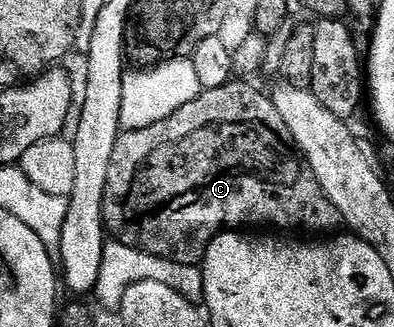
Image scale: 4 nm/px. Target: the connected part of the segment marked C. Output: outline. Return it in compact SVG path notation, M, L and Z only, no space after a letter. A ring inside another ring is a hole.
M237 79L228 80L224 86L214 87L213 89L205 89L199 93L194 99L190 99L190 103L186 103L186 107L178 107L178 111L174 111L174 115L170 115L166 119L162 119L158 123L154 123L150 127L142 127L141 129L130 129L121 132L118 143L114 143L114 155L110 159L110 175L106 175L106 191L104 192L104 227L110 234L111 240L119 241L128 249L136 249L142 255L148 253L152 257L161 257L164 261L173 261L176 265L196 265L199 266L204 260L204 252L208 249L208 244L214 240L219 233L225 231L240 231L245 227L243 225L264 225L269 221L272 225L277 225L280 229L305 229L308 233L320 233L316 235L328 235L333 231L331 229L341 228L344 220L339 211L334 207L334 203L330 203L330 199L326 195L326 191L322 191L322 187L318 183L318 179L314 175L314 171L310 171L310 163L300 154L300 148L294 143L294 135L290 135L290 127L286 127L286 123L282 123L282 115L278 115L278 107L274 107L271 96L267 92L259 93L252 85L247 85L244 81Z

